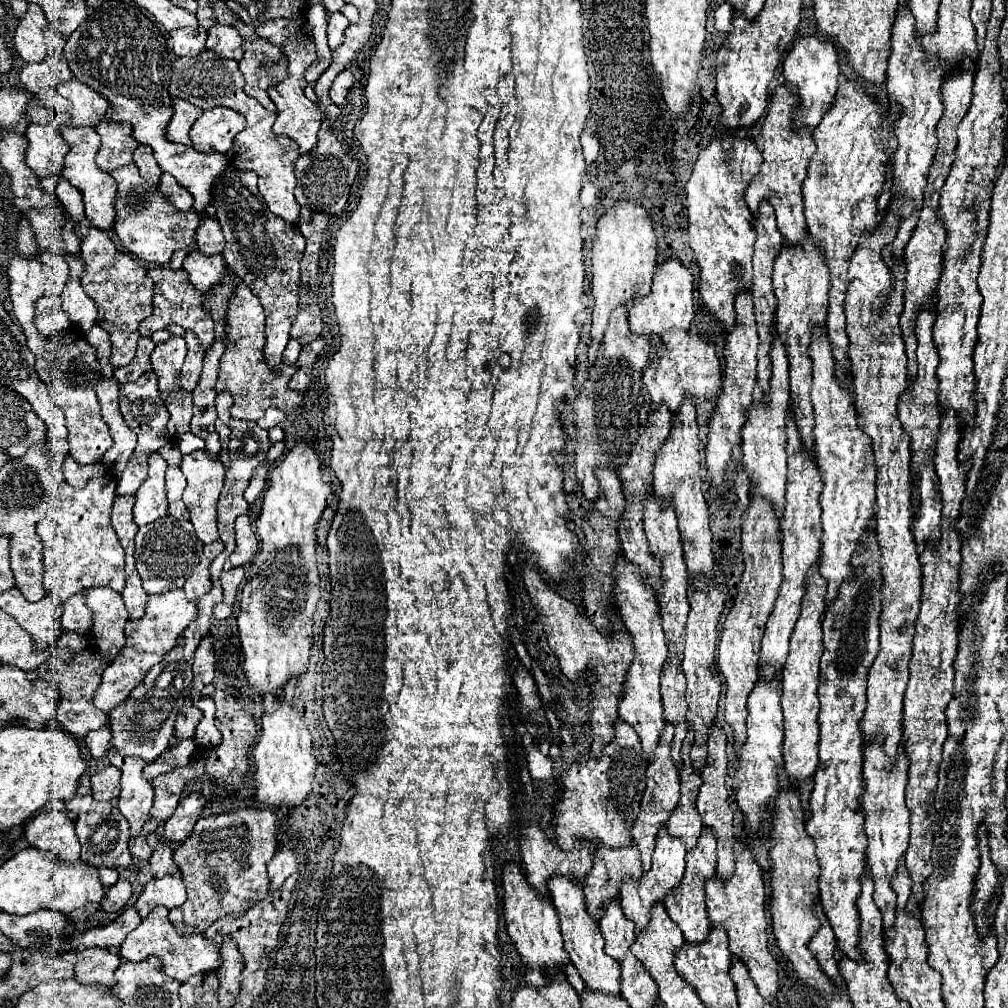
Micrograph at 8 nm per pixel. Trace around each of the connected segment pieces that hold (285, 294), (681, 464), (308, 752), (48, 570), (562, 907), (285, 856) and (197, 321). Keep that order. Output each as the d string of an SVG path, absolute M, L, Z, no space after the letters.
M229 165L211 189L215 217L221 223L227 247L223 251L229 269L243 279L251 293L261 301L267 317L265 359L277 371L281 353L289 341L289 329L297 317L299 303L299 261L305 251L305 239L297 225L273 215L257 191L257 173L239 171Z
M685 397L681 403L679 413L673 415L673 425L667 441L663 447L657 451L655 459L655 469L653 469L653 489L655 495L661 499L671 499L677 521L679 521L679 531L681 531L681 541L685 549L685 563L689 577L697 577L701 573L711 573L715 567L715 557L711 551L711 531L709 531L709 509L701 491L701 453L699 453L699 437L697 437L697 421L695 421L695 405L691 397Z
M277 701L277 711L263 715L261 737L253 749L255 759L255 801L267 807L299 807L311 793L315 775L315 755L311 745L311 735L301 719L301 715L287 703Z
M97 477L87 483L85 489L75 489L63 483L53 497L53 505L49 517L41 523L41 541L43 541L43 555L45 555L45 589L47 595L59 597L63 603L67 597L81 589L89 587L111 587L113 591L121 593L125 587L125 557L123 547L115 529L111 527L111 505L115 499L115 481L111 477Z
M553 875L553 877L549 877L547 887L549 887L549 893L551 893L553 905L559 913L559 919L561 919L561 935L563 935L563 941L565 941L565 951L569 953L569 957L571 957L573 965L577 967L581 979L585 981L585 985L589 989L603 991L603 993L609 993L609 995L619 995L621 993L619 991L621 967L613 957L609 957L603 951L605 939L603 939L603 933L601 933L597 921L587 913L581 883L573 877L569 877L569 875Z
M283 849L279 853L275 853L275 857L271 859L271 863L267 865L269 869L269 881L273 889L279 889L283 885L283 881L297 871L297 855L289 849Z
M151 267L147 269L147 275L153 279L155 283L155 295L153 295L153 315L147 317L141 325L139 325L139 333L141 335L153 335L155 331L159 329L165 329L169 327L171 323L175 325L181 325L183 329L187 331L193 331L197 335L197 339L201 341L203 349L209 349L211 343L213 343L213 337L215 337L215 331L213 331L213 321L209 319L209 315L203 311L203 305L201 305L201 293L189 283L189 277L183 269L179 271L173 271L173 269L163 269L163 267Z

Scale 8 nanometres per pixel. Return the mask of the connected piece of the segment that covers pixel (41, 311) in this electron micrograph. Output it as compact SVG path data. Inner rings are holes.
M41 297L35 301L35 325L45 337L51 337L53 331L63 331L71 325L71 319L61 309L59 297Z

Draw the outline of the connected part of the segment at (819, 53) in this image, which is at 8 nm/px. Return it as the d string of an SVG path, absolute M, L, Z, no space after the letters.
M801 37L791 47L785 63L783 63L783 77L787 83L795 83L799 87L799 101L801 107L797 109L797 125L815 129L821 121L823 113L829 109L835 91L837 91L837 77L839 77L839 53L833 41L823 37Z

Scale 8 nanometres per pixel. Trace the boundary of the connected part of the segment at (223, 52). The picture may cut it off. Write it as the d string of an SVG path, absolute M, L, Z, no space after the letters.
M215 25L209 29L209 39L207 39L207 49L217 53L219 57L225 59L235 59L241 61L243 57L243 49L241 49L241 35L237 33L237 29L227 27L227 25Z

